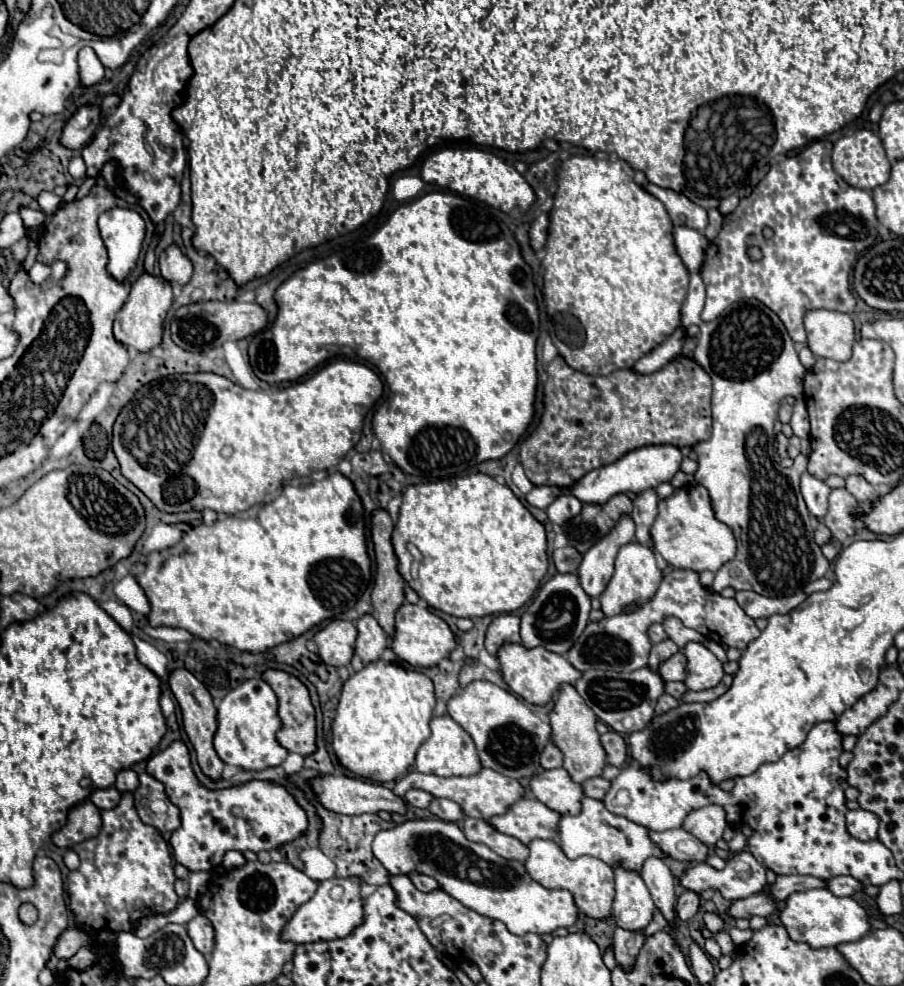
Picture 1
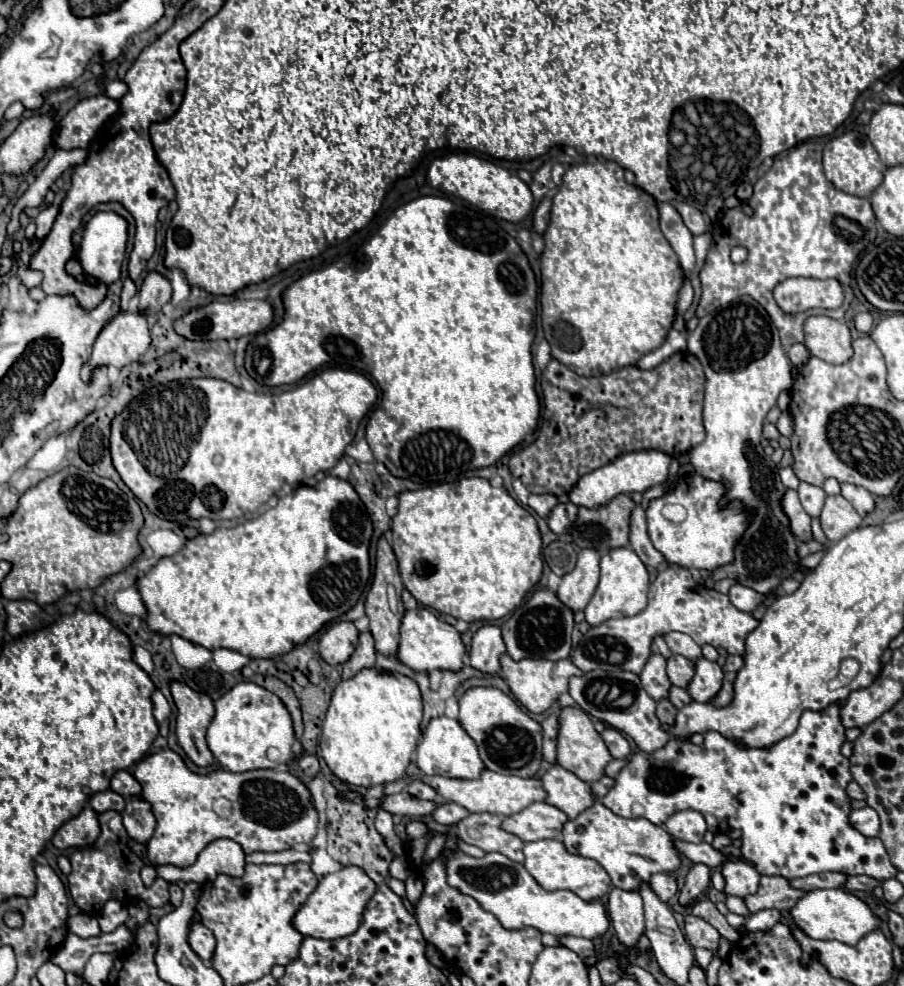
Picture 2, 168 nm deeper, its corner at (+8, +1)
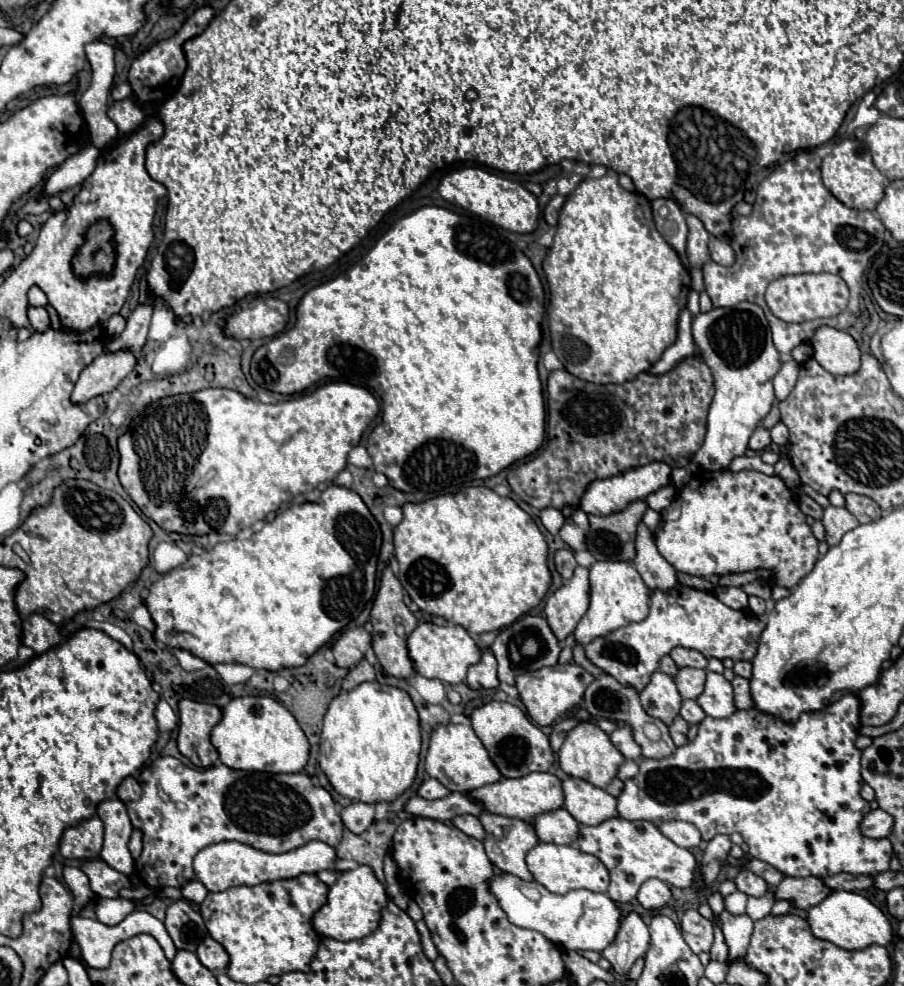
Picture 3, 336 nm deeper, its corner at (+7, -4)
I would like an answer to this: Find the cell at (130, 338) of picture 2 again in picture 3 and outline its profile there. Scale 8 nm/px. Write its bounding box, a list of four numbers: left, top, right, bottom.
[72,351,136,403]

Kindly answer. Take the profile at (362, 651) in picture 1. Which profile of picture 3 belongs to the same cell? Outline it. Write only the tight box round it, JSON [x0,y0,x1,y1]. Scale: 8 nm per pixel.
[342,659,374,691]

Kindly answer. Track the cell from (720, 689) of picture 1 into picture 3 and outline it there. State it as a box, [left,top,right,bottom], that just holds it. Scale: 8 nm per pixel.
[732,677,754,709]

